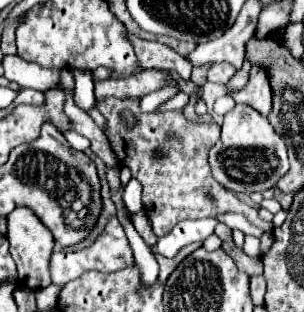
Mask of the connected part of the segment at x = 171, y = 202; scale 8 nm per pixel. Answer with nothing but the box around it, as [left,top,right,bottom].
[98,99,272,237]

